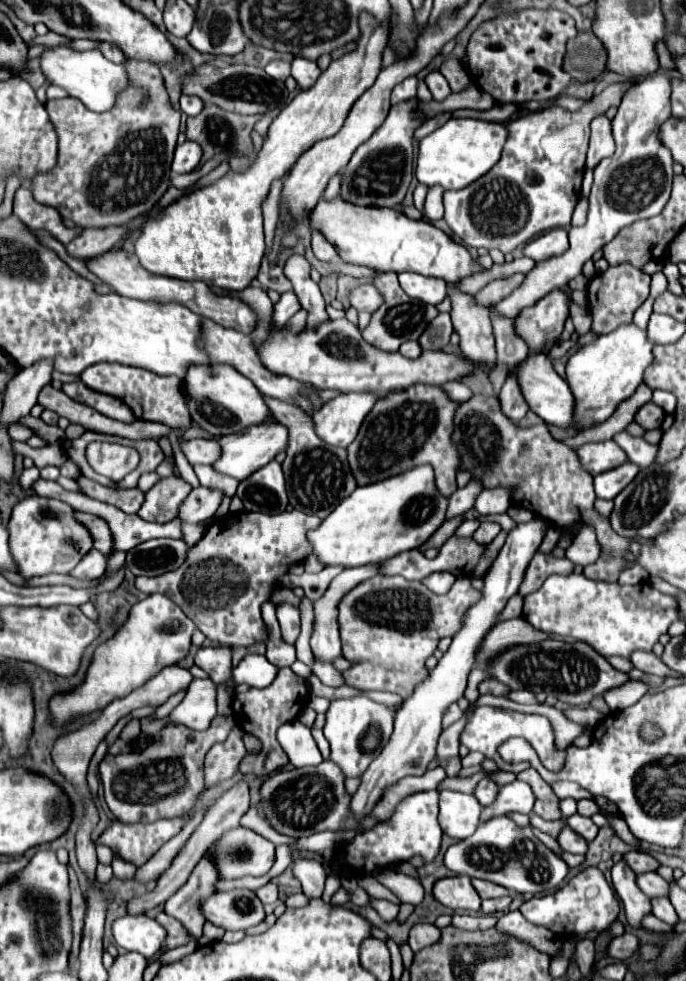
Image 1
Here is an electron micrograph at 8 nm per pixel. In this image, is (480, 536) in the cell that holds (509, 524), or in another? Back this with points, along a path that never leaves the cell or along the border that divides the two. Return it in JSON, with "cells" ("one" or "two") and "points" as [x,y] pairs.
{"cells":"two","points":[[481,523],[487,521],[495,522],[496,524],[499,524],[501,526],[501,531]]}

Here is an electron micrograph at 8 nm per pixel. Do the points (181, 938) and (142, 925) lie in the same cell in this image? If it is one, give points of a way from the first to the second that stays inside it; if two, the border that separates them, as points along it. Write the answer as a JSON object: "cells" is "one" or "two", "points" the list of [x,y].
{"cells":"two","points":[[153,915],[156,919],[156,922],[158,922],[158,924],[161,924],[163,926],[163,929],[166,931],[166,939],[163,943],[163,949]]}

